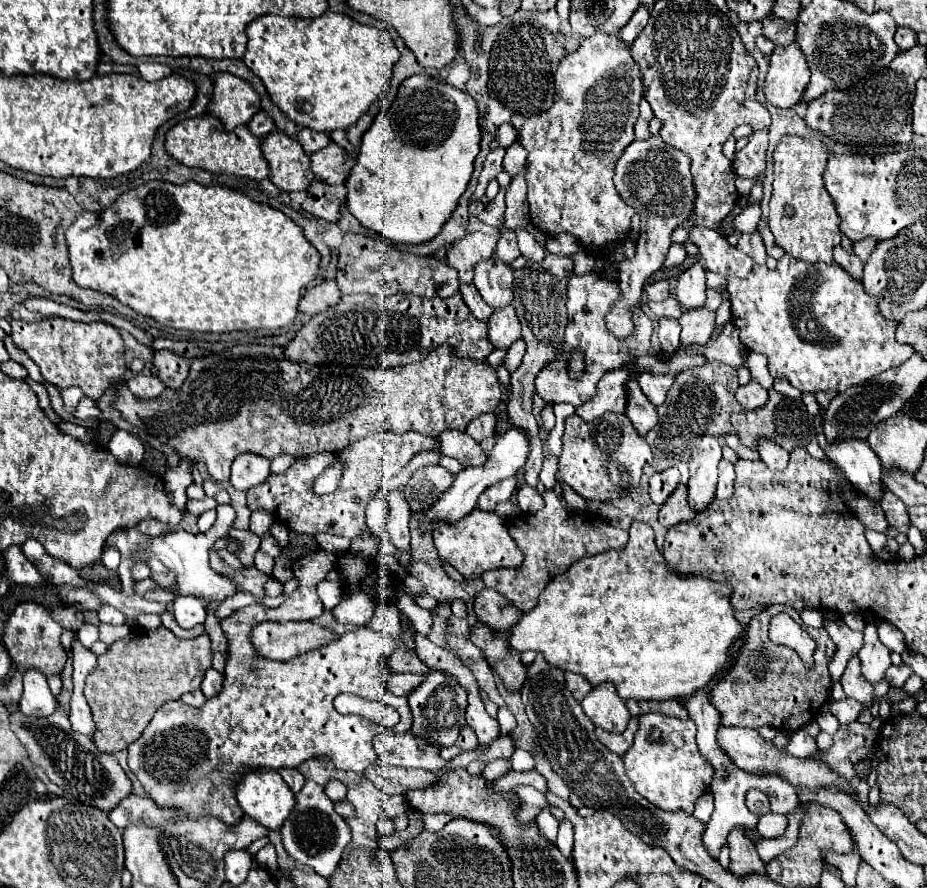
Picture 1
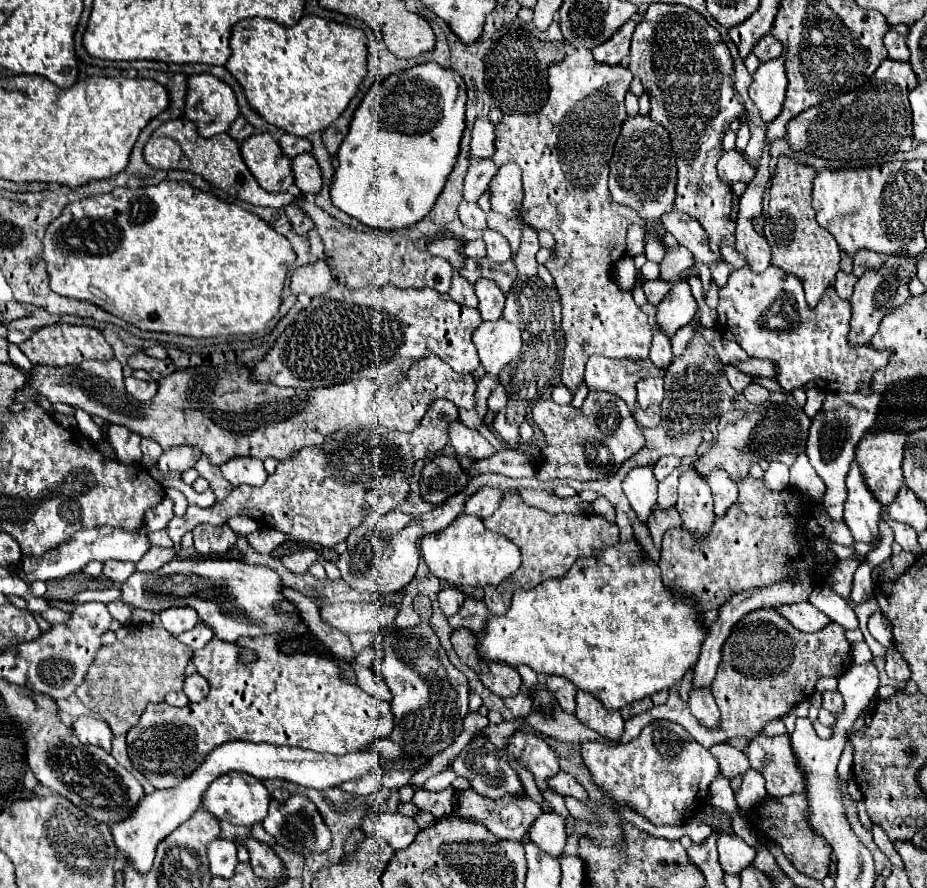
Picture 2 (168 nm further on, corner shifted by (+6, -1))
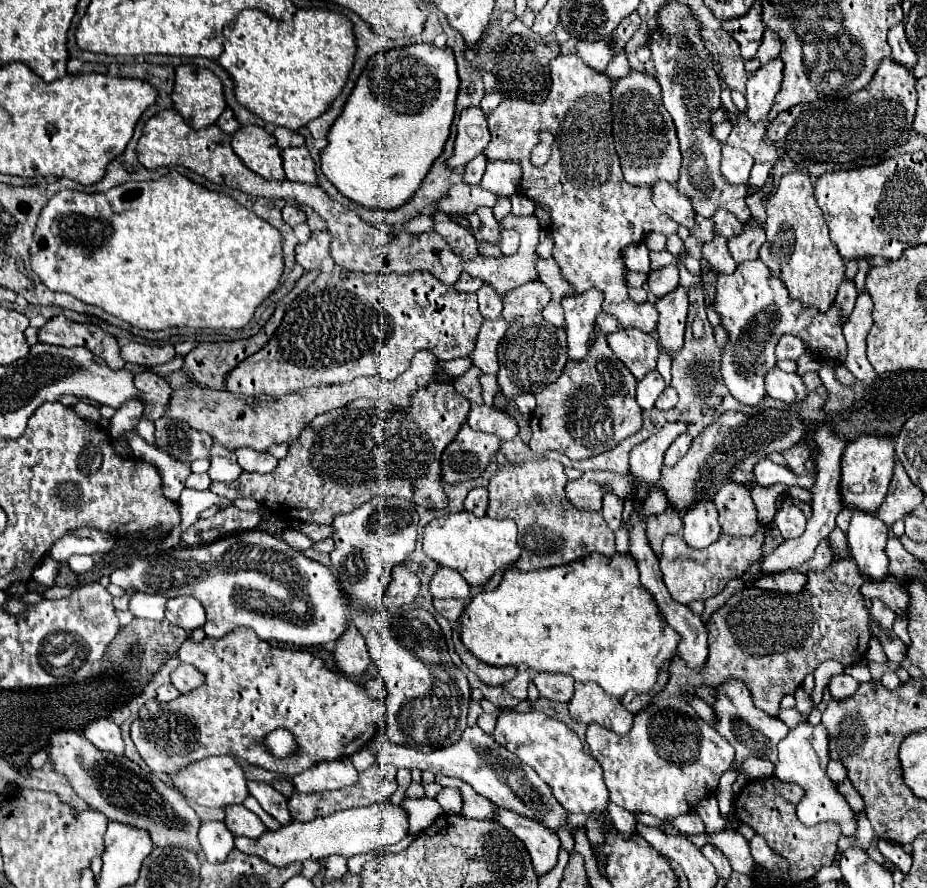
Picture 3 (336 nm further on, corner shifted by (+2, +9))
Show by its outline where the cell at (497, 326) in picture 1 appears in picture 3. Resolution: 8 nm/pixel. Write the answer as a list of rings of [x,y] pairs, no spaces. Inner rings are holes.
[[[503,318],[485,320],[483,326],[479,328],[475,350],[471,352],[471,358],[469,360],[483,374],[497,374],[497,370],[499,370],[497,344],[501,342],[505,330],[507,330],[507,322]]]

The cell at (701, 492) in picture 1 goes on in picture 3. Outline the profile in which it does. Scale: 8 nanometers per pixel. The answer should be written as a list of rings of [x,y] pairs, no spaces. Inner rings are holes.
[[[711,500],[697,502],[687,514],[683,516],[683,540],[687,546],[701,550],[713,544],[719,538],[719,524],[717,524],[717,510]]]

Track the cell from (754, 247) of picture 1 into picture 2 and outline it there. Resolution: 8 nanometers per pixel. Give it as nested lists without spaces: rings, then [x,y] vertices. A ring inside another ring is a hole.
[[[723,246],[721,248],[721,256],[723,256],[723,260],[731,266],[731,268],[743,268],[745,264],[743,264],[743,256],[739,256],[737,252],[735,252],[735,248],[731,248],[731,246]]]

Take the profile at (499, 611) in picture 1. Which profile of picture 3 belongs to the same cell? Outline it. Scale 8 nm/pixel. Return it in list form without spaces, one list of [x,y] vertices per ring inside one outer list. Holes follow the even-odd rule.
[[[439,598],[433,600],[433,608],[443,618],[447,618],[449,622],[457,622],[459,620],[459,614],[461,614],[465,604],[467,604],[467,600],[439,600]]]

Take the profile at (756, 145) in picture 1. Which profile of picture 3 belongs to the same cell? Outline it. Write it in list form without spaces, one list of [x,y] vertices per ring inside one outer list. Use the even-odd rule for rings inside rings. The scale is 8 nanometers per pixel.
[[[723,144],[721,154],[723,154],[723,158],[721,158],[723,176],[731,184],[747,184],[749,172],[751,172],[751,166],[753,166],[753,158],[745,150],[733,148],[733,146],[727,146],[727,144]]]

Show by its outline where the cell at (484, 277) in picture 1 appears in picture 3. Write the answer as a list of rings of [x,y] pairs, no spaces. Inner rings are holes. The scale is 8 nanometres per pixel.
[[[483,284],[477,296],[479,296],[479,312],[483,314],[483,318],[497,320],[501,316],[501,296],[489,284]]]

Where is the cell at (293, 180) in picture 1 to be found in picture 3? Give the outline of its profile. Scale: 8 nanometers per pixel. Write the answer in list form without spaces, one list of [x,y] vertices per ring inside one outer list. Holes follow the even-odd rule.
[[[241,126],[231,136],[231,148],[255,174],[267,180],[285,180],[281,150],[275,138],[261,126]]]

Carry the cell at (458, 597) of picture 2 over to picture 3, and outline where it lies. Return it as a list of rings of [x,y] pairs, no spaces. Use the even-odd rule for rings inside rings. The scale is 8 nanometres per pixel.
[[[441,566],[431,576],[429,592],[433,594],[433,598],[459,598],[459,600],[471,598],[469,584],[463,580],[463,576],[457,574],[457,570],[451,570],[445,566]]]

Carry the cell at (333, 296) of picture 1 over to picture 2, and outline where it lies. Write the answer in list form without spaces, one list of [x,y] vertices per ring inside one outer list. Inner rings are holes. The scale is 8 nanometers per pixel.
[[[319,260],[315,264],[307,264],[303,268],[297,268],[291,278],[291,294],[307,294],[309,298],[319,296],[323,292],[329,292],[333,286],[333,276],[329,272],[329,266]]]

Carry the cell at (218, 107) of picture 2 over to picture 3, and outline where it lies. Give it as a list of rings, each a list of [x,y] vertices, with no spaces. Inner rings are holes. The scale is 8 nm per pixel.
[[[183,64],[175,68],[175,84],[173,84],[171,100],[173,100],[173,108],[183,116],[183,120],[193,130],[209,128],[211,124],[217,122],[219,114],[227,108],[223,98],[223,84],[219,82],[219,78],[211,70],[193,64]]]

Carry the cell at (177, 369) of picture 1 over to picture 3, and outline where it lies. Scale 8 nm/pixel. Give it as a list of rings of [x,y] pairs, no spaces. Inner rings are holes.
[[[129,342],[121,346],[121,358],[131,364],[143,364],[143,366],[157,366],[165,364],[175,356],[175,350],[171,344],[165,346],[145,346],[137,342]]]

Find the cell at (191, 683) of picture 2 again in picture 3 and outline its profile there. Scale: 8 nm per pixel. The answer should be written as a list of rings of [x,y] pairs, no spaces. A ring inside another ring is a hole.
[[[179,664],[173,672],[171,672],[171,684],[181,692],[189,692],[197,686],[203,684],[203,674],[195,668],[195,666],[189,666],[189,664]]]

